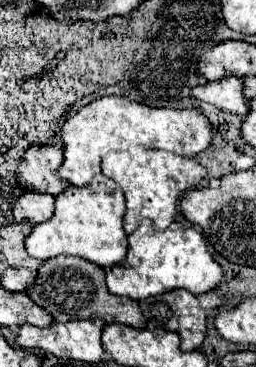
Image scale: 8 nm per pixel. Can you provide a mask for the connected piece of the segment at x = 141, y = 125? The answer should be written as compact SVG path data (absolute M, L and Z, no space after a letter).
M104 96L82 106L62 124L64 162L60 164L56 174L72 186L82 186L92 180L92 176L100 174L100 160L110 150L144 146L168 150L176 156L196 156L210 144L210 138L210 122L198 110L150 108L126 98Z

